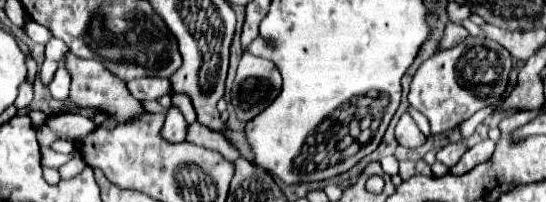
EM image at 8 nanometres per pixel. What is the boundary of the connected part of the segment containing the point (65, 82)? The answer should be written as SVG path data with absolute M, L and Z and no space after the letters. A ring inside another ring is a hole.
M61 64L61 66L57 68L57 72L55 72L55 80L49 84L51 96L53 96L55 100L67 100L67 96L69 96L69 82L71 82L69 72L67 72L65 66Z

